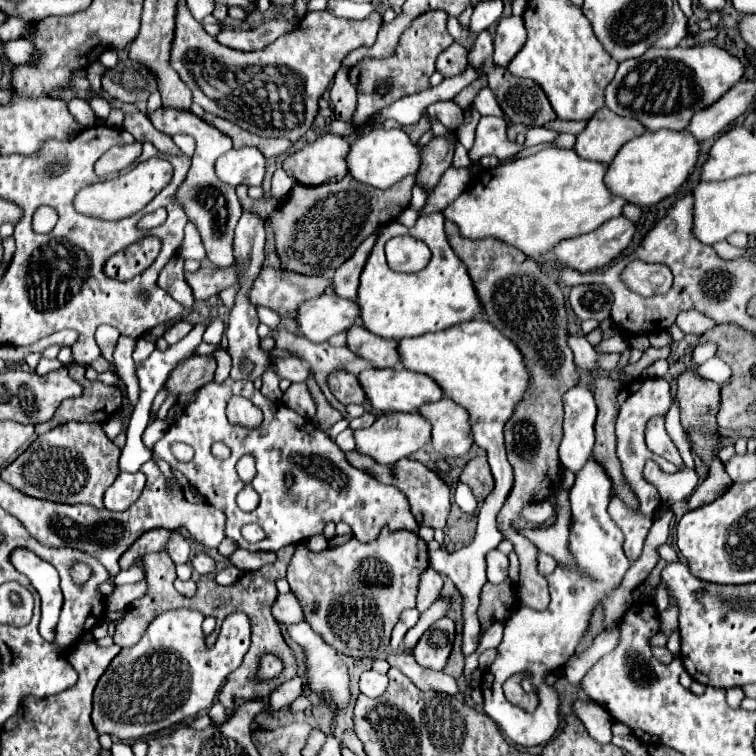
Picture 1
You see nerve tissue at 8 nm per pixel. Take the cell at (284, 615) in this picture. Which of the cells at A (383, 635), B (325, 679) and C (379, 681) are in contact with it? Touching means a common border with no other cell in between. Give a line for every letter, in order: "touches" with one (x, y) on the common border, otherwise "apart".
A: touches (299, 604)
B: touches (294, 622)
C: apart

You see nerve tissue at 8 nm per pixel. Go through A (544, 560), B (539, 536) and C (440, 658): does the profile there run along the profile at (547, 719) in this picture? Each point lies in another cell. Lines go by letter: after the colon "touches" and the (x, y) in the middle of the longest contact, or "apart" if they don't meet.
A: touches (551, 572)
B: touches (569, 527)
C: apart

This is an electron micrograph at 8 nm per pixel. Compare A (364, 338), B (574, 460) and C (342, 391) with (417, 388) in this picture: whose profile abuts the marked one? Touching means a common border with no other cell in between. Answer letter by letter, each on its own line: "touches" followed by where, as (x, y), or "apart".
A: touches (386, 367)
B: apart
C: touches (361, 386)

